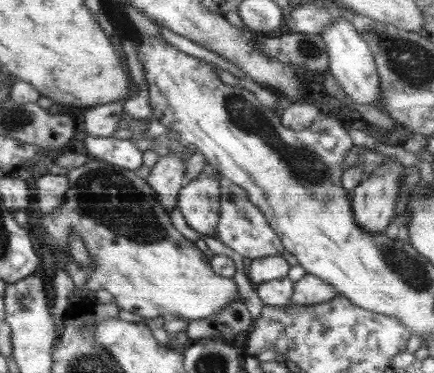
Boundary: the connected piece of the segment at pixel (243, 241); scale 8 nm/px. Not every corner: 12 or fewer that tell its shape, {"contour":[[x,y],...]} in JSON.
{"contour":[[218,178],[218,239],[252,260],[285,247],[247,191]]}

